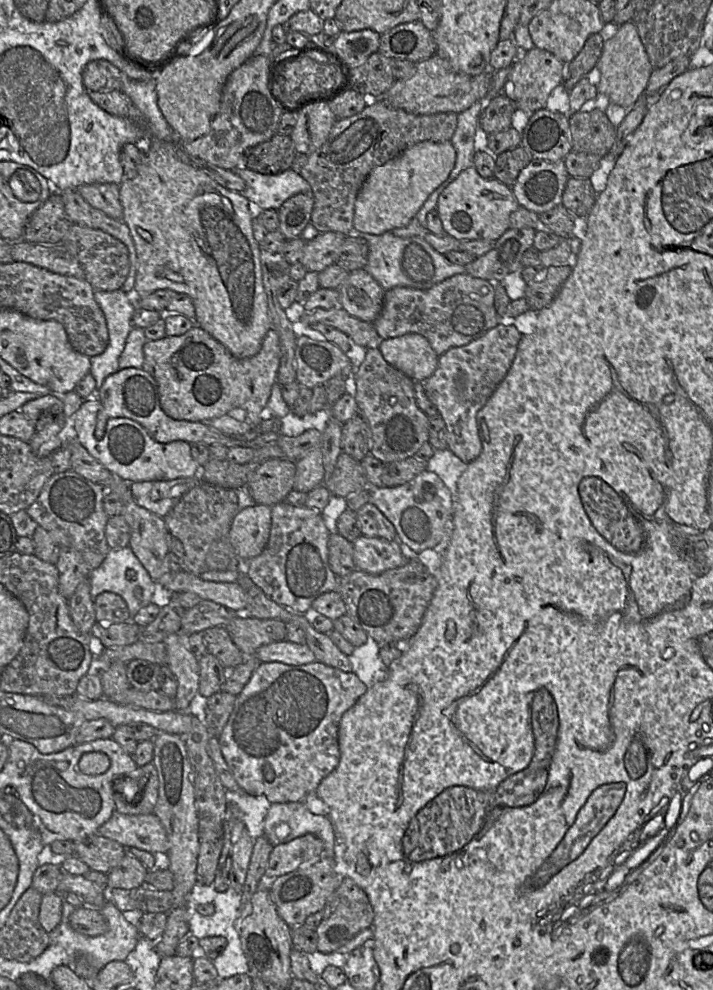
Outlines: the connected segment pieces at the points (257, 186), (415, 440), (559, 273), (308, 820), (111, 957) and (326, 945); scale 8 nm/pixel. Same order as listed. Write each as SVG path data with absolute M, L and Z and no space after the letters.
M248 168L232 170L246 184L243 194L255 210L278 210L289 198L312 191L310 184L298 173L288 169L280 174L267 175Z
M378 348L367 349L364 361L354 369L353 378L359 414L365 419L372 433L370 454L385 464L414 457L429 439L429 418L417 406L414 381L386 362Z
M568 264L542 268L534 280L527 283L525 299L532 310L541 310L552 303L573 267Z
M302 802L272 803L263 836L273 847L305 834L314 834L324 844L321 857L334 858L335 833L327 816L313 814Z
M64 901L62 920L54 930L48 933L50 945L62 946L66 953L70 956L70 965L67 966L72 966L74 960L79 955L84 955L87 957L89 963L95 967L97 971L99 971L110 962L124 961L129 953L135 948L140 937L140 933L133 923L133 919L125 917L124 913L118 910L112 902L105 902L101 908L98 908L107 921L108 931L96 936L86 936L72 929L69 924L69 916L75 909L75 906Z
M343 878L323 908L323 919L315 930L317 951L325 954L337 952L365 929L371 928L374 911L366 893L350 878Z

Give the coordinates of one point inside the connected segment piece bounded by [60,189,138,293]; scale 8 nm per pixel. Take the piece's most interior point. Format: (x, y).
(78, 211)

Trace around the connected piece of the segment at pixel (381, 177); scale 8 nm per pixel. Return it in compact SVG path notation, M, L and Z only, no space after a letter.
M423 141L374 168L364 181L354 206L354 229L380 235L407 226L430 196L449 176L456 161L450 141Z

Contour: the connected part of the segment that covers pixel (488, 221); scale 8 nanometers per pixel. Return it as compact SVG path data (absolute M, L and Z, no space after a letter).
M475 166L464 169L439 195L436 211L444 231L458 240L496 241L510 228L510 215L520 206L512 189L498 179L483 178Z

